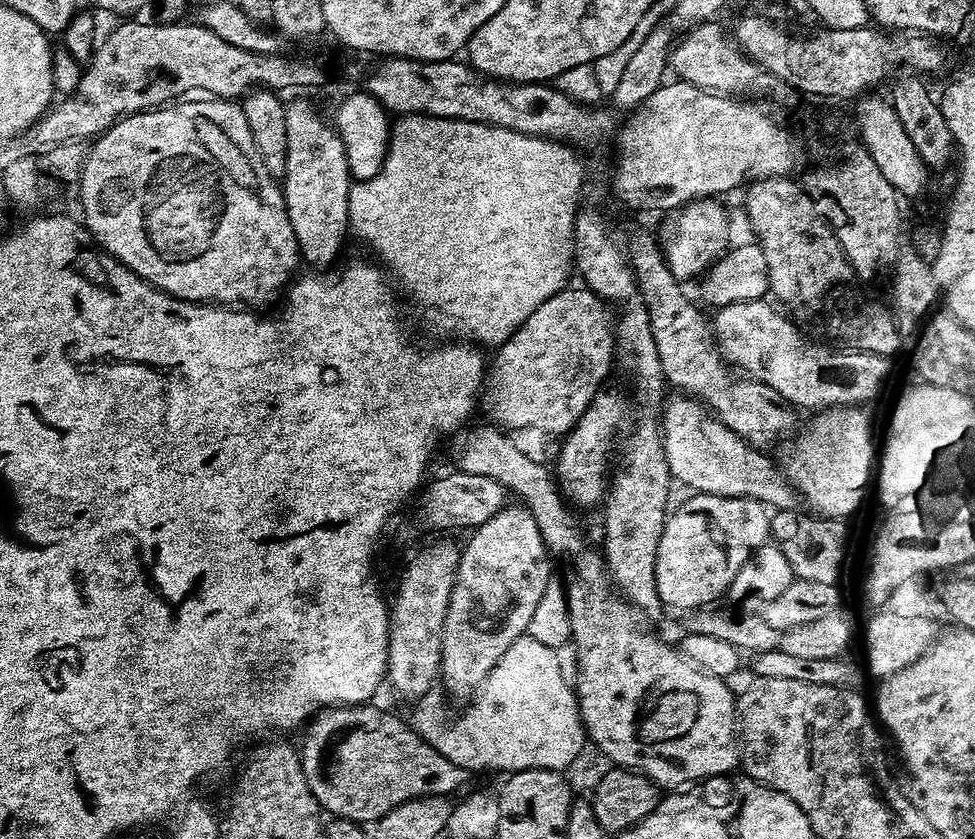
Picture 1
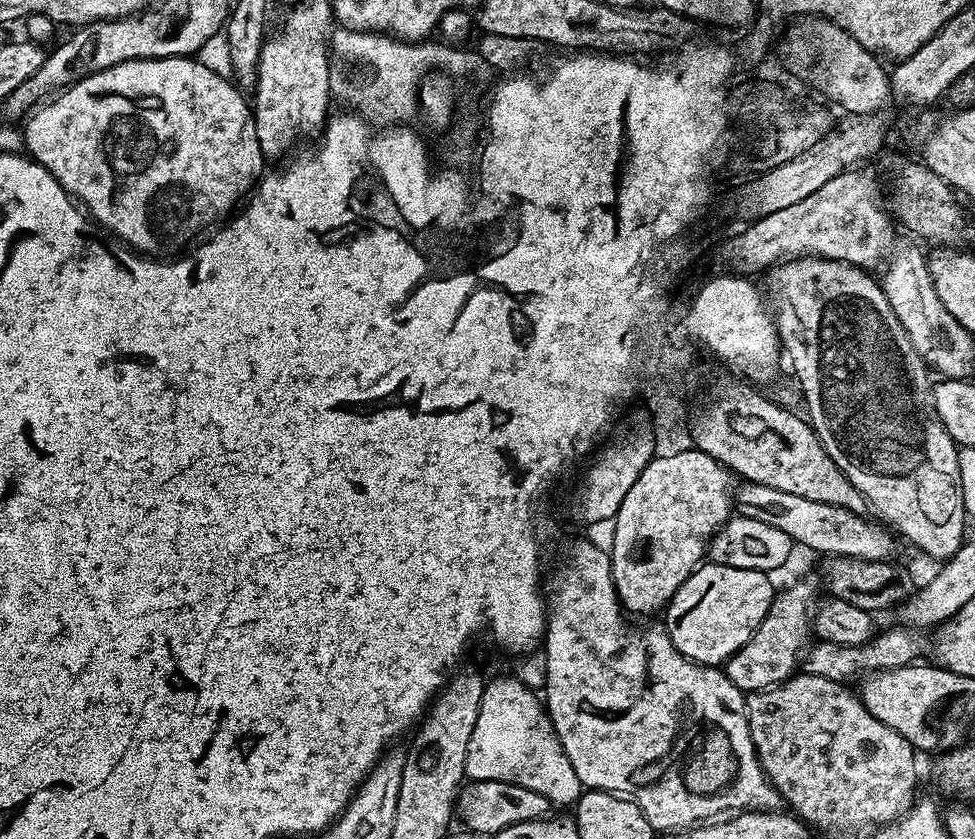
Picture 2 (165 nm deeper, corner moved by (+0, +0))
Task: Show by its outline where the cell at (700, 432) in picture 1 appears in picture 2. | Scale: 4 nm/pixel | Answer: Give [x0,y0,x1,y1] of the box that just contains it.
[738,483,896,560]

